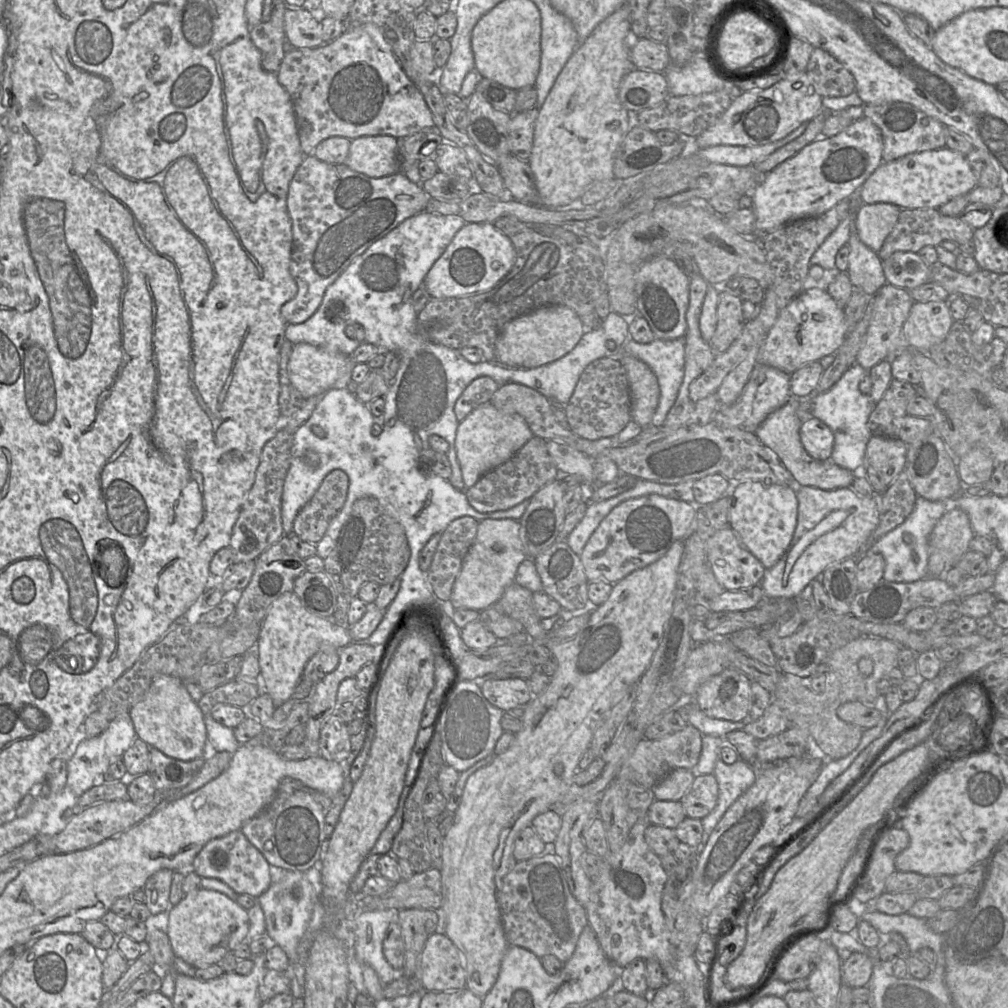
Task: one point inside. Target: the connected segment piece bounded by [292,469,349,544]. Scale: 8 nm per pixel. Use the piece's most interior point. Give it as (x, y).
(310, 524)

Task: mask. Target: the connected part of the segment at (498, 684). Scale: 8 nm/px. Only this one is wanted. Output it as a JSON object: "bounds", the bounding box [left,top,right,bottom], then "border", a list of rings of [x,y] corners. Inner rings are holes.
{"bounds":[480,677,533,711],"border":[[[488,677],[480,682],[480,689],[486,700],[502,711],[525,706],[533,698],[526,679]]]}

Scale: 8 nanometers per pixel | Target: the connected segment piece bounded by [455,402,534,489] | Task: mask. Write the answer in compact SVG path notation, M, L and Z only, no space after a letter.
M491 402L474 409L459 423L455 439L457 459L466 489L473 486L482 475L508 461L533 436L521 416L505 414Z

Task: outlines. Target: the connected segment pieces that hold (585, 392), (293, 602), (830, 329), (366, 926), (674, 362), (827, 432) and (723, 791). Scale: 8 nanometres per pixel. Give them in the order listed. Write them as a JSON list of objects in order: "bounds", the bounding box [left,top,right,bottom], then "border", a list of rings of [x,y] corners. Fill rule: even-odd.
[{"bounds":[565,357,632,441],"border":[[[606,357],[590,363],[581,374],[565,413],[570,430],[584,439],[597,441],[617,436],[632,420],[630,385],[620,360]]]},{"bounds":[253,591,352,707],"border":[[[293,591],[284,593],[269,607],[253,650],[259,661],[262,693],[269,695],[276,707],[284,704],[292,698],[307,662],[322,645],[341,649],[352,642],[349,627],[309,612]]]},{"bounds":[757,288,848,375],"border":[[[809,288],[781,310],[760,346],[757,363],[791,375],[808,362],[819,361],[827,355],[835,354],[844,343],[848,332],[843,308],[837,305],[827,290]]]},{"bounds":[353,911,398,985],"border":[[[364,911],[353,918],[355,957],[363,965],[372,967],[383,985],[391,983],[398,975],[383,955],[385,932],[396,920],[398,911]]]},{"bounds":[623,337,684,426],"border":[[[684,337],[675,340],[655,339],[648,344],[628,339],[623,345],[623,351],[646,363],[656,375],[660,397],[651,425],[663,426],[684,378]]]},{"bounds":[799,416,834,460],"border":[[[813,416],[806,417],[799,433],[801,443],[810,456],[818,460],[831,457],[834,432],[824,422]]]},{"bounds":[701,756,758,845],"border":[[[721,756],[713,771],[718,783],[718,799],[715,808],[701,819],[703,826],[702,845],[705,844],[730,805],[755,782],[758,769],[739,758],[732,764],[725,763]]]}]

